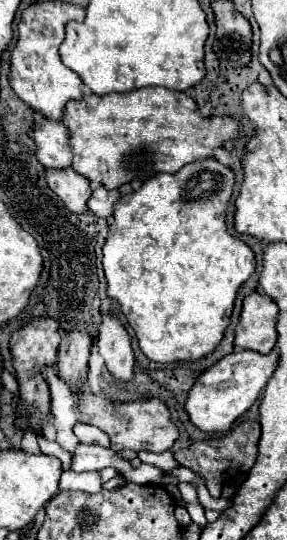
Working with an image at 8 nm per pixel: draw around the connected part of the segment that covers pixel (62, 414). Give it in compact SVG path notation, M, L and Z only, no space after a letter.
M54 368L46 370L46 380L50 384L50 394L52 394L50 408L52 408L52 414L54 414L56 442L64 450L72 452L78 444L78 438L72 432L72 426L78 422L78 412L74 408L74 396L72 396L70 388L64 382L60 382Z

